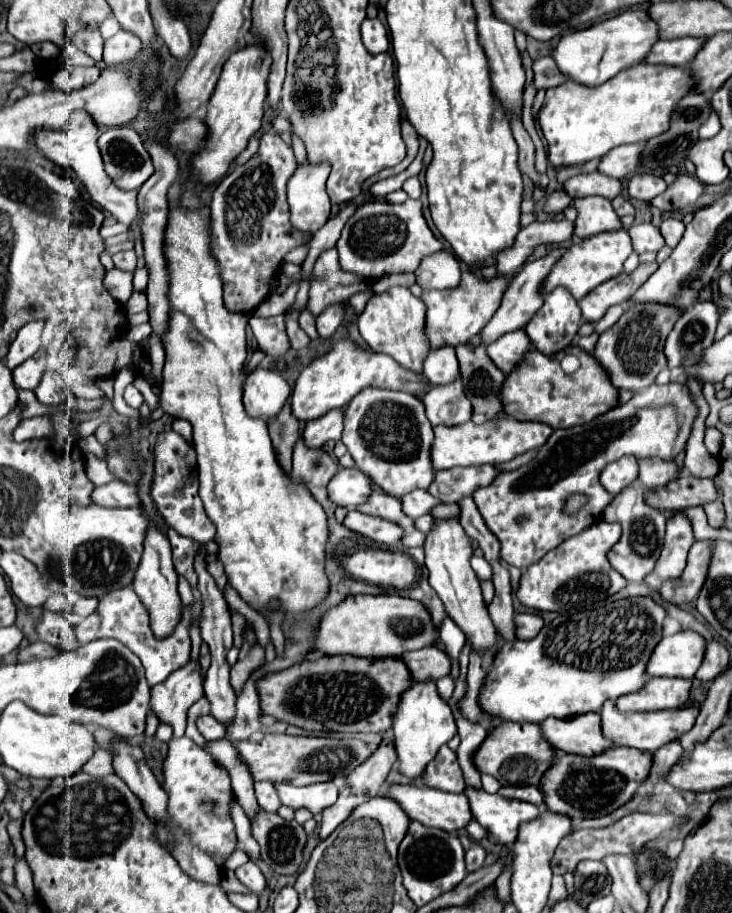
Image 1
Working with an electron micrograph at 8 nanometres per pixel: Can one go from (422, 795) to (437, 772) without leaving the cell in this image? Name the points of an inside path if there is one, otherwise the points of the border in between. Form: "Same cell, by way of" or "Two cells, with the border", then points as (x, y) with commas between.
Two cells, with the border (422, 782), (423, 785), (428, 785), (432, 788), (443, 790), (444, 792), (465, 793)

